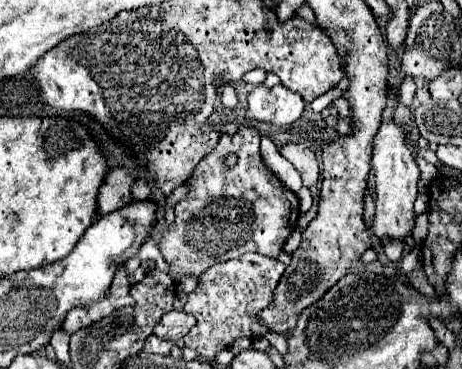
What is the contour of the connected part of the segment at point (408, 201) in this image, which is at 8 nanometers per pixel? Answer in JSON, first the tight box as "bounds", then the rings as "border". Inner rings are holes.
{"bounds":[372,122,420,240],"border":[[[382,122],[374,140],[372,166],[376,170],[376,214],[372,220],[372,234],[382,240],[406,240],[414,230],[414,200],[418,196],[416,182],[420,170],[412,156],[412,142],[402,134],[396,122]]]}

